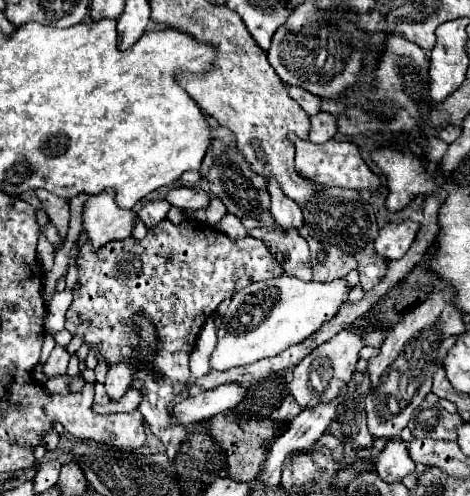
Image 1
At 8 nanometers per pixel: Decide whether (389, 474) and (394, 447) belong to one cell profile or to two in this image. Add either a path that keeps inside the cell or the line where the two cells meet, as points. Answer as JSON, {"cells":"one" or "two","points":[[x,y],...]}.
{"cells":"one","points":[[398,467]]}

